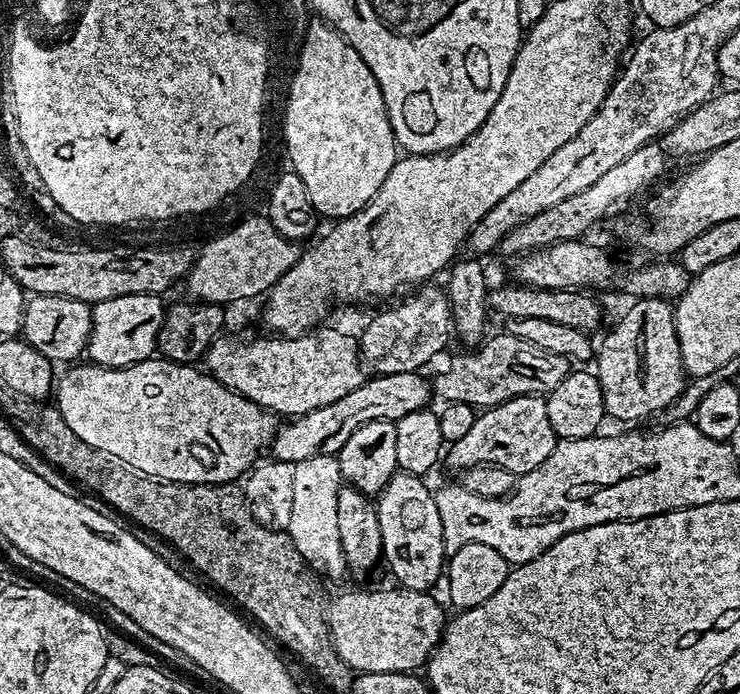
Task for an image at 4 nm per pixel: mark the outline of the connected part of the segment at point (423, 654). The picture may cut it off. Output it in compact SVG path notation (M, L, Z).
M392 586L385 592L344 592L336 601L327 605L328 629L334 646L342 658L351 666L353 673L407 672L415 673L427 665L432 653L440 644L446 629L444 608L432 597L431 591L415 592L409 588Z

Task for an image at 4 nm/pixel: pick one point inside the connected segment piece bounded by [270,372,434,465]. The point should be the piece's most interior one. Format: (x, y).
(324, 432)

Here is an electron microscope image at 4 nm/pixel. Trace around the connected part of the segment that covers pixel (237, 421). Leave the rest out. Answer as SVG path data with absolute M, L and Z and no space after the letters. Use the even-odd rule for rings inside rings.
M163 358L144 360L141 364L132 364L129 368L87 367L76 368L73 372L68 372L61 380L59 377L58 387L54 392L54 401L56 400L55 407L66 422L66 426L70 426L70 430L74 430L74 434L78 434L78 438L82 438L82 442L86 442L106 454L114 454L114 458L122 458L122 462L126 462L146 474L157 476L159 480L169 480L179 484L231 484L239 481L241 479L239 476L243 477L261 459L262 453L260 451L264 447L265 451L277 439L277 413L269 412L267 408L258 406L247 400L246 397L238 395L232 389L222 386L207 371L201 370L199 372L199 367L191 364L174 364Z

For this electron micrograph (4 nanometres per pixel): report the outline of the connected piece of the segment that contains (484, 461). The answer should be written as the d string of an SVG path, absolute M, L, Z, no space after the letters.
M519 396L493 408L481 411L474 427L447 449L446 464L459 470L480 465L502 467L517 474L533 472L556 448L558 437L546 414L546 399L542 396Z

